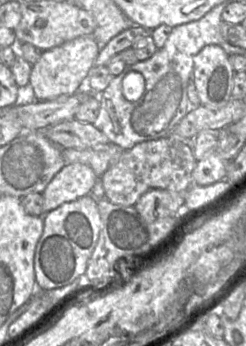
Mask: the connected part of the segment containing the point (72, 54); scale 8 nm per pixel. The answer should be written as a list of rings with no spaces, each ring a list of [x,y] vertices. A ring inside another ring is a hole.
[[[81,36],[49,50],[42,51],[38,61],[32,65],[29,84],[36,101],[55,100],[61,96],[77,93],[84,87],[87,76],[99,55],[100,47],[91,36]]]

